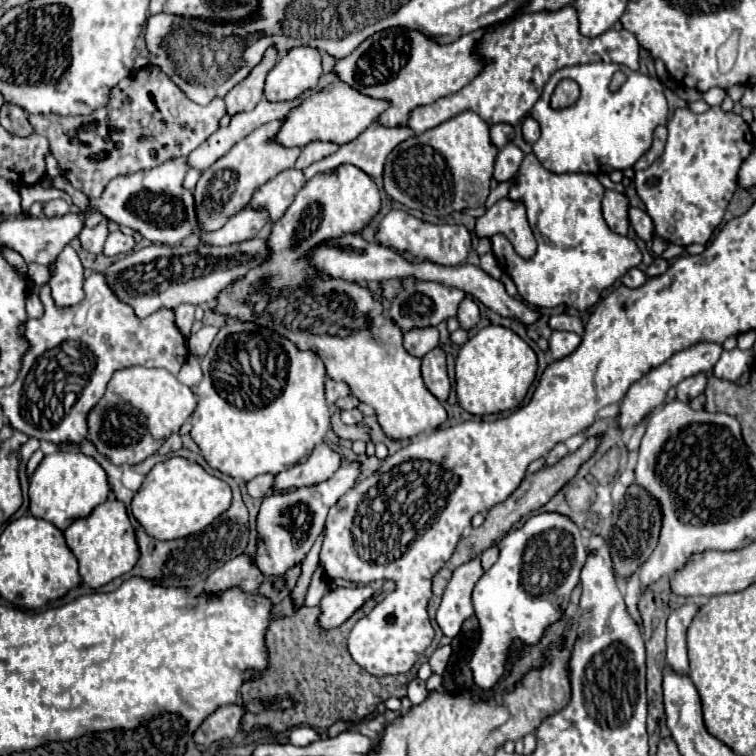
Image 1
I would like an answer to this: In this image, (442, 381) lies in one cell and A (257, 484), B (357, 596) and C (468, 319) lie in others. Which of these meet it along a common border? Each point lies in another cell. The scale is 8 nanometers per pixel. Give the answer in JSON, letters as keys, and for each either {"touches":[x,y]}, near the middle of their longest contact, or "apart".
{"A":"apart","B":"apart","C":"apart"}

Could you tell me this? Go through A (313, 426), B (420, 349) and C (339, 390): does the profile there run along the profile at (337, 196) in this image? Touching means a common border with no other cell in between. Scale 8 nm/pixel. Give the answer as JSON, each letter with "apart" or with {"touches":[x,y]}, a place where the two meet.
{"A":{"touches":[286,337]},"B":{"touches":[408,351]},"C":{"touches":[341,381]}}

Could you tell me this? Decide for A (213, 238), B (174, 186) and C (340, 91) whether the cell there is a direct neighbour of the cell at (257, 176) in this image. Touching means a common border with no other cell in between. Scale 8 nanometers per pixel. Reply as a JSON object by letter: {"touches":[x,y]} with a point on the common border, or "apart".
{"A":{"touches":[224,222]},"B":{"touches":[195,210]},"C":{"touches":[281,143]}}

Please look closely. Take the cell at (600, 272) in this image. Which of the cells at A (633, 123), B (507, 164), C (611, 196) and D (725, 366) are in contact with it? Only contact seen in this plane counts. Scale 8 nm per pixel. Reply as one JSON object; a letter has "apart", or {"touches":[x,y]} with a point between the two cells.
{"A":{"touches":[560,173]},"B":{"touches":[518,166]},"C":{"touches":[605,221]},"D":"apart"}

